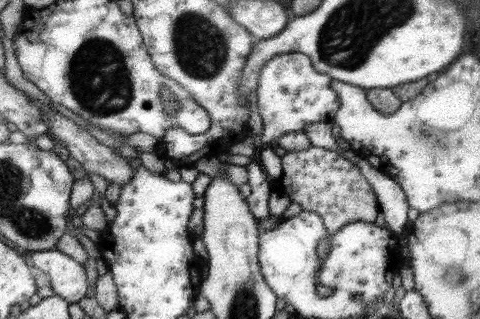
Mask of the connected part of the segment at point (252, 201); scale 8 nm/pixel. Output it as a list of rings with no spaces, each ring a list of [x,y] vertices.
[[[256,162],[244,166],[246,174],[248,174],[248,186],[250,186],[250,196],[246,198],[246,204],[250,208],[250,212],[254,214],[254,218],[262,220],[266,216],[270,216],[270,194],[272,194],[272,184],[264,172],[262,166],[258,166]]]

